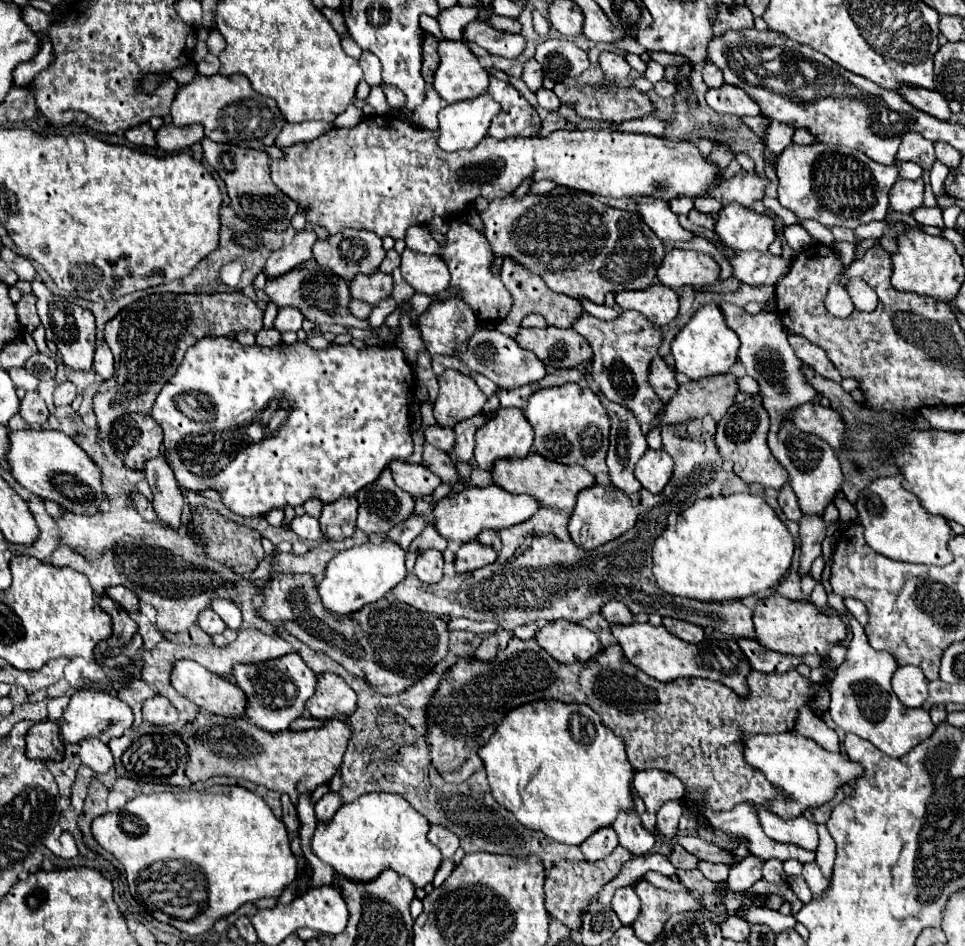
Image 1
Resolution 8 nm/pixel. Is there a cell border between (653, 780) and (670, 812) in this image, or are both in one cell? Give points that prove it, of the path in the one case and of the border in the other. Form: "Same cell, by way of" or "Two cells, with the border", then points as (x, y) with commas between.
Two cells, with the border (655, 829), (657, 824), (658, 810), (666, 802), (680, 802)

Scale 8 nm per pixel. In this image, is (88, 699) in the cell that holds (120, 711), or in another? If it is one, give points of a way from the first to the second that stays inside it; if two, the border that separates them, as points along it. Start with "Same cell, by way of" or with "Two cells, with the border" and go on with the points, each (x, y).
Same cell, by way of (87, 707)

